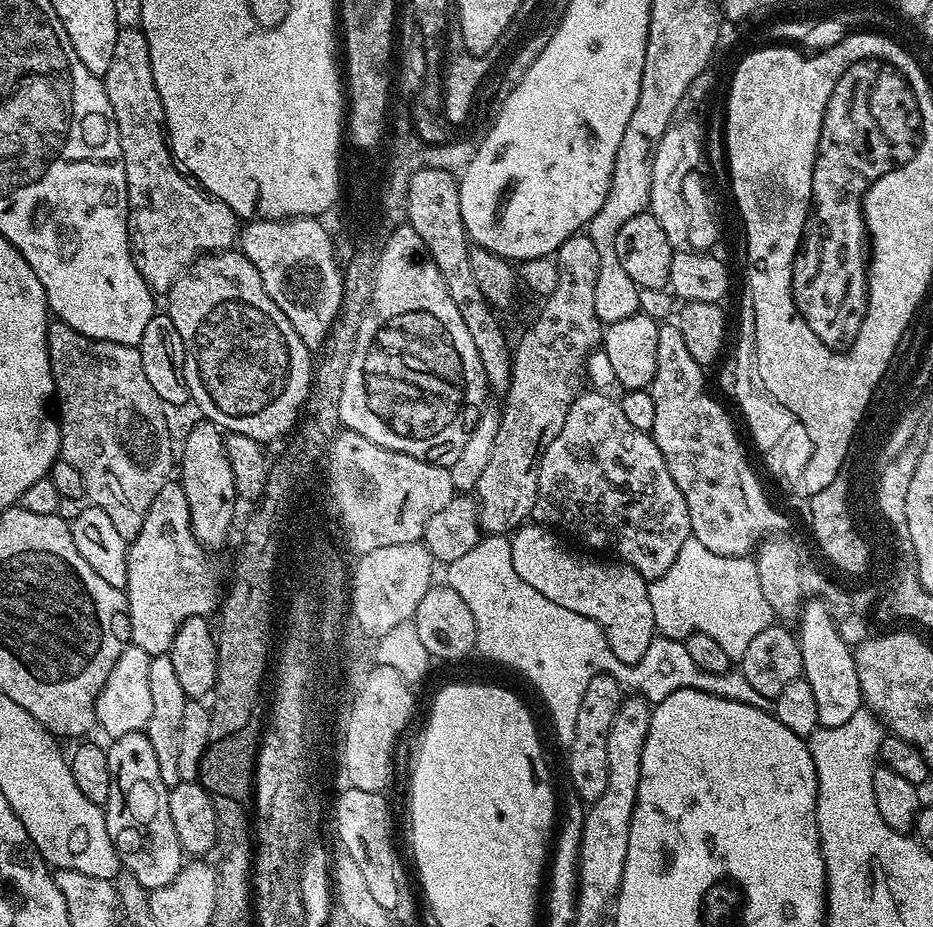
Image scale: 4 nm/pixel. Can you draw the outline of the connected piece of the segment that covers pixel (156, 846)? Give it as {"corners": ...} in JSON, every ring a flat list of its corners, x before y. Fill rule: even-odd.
{"corners":[[147,731,134,734,122,734,107,745,106,751,110,762,110,798,102,805,106,818,106,830,110,834,110,842,120,856,121,865,142,882,146,889,161,888,179,874,186,853,180,847,178,834,174,830,174,822,170,818,168,794,170,789,162,782,162,774,158,774,158,758,154,755,154,746,150,746]]}

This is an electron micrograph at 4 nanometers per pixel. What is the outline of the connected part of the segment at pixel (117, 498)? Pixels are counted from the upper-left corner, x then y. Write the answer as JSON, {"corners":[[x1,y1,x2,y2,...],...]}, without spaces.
{"corners":[[53,319,48,325,48,353,50,354,50,370,54,377,54,393,55,403,60,403,60,412,58,408,58,419,60,421,60,456,66,462,70,462,70,466,78,469,78,474,82,474,82,486,84,487,84,495,87,503,94,508,106,510,108,517,114,521,114,526,118,530,118,534,122,534,122,538,131,541,138,534,138,530,142,530,142,522,146,522,146,514,150,510,150,502,154,502,154,498,158,498,158,490,162,490,162,486,166,486,170,482,171,474,174,472,174,448,172,452,172,432,168,429,168,416,166,413,166,405,158,398,158,394,150,387,150,381,146,378,146,370,142,367,142,354,139,347,131,344,119,344,118,342,110,342,109,340,95,340,86,334,78,334,78,330,74,330,70,326,66,326,66,322]]}

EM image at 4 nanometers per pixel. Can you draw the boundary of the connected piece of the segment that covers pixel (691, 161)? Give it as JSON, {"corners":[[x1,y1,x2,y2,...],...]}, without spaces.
{"corners":[[694,121,685,124,673,123,666,130,662,142,658,142,658,150,654,154,654,170,650,182,650,198,647,211,662,222,662,230,666,230,666,238,670,238,670,246,674,250,688,248,687,234,689,233,689,215,686,201,683,198,682,184,686,174,700,163,700,128]]}

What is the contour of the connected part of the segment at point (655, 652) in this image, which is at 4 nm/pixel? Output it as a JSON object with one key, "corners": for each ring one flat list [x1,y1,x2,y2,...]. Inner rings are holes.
{"corners":[[485,535,476,543,474,550,469,550,467,554,462,554,462,558,454,558,454,562,447,564,446,572,448,572,447,587,453,588,458,598,466,602,470,614,474,614,475,651,481,652,488,660,497,660,498,663,505,664,506,667,513,668,516,672,521,672,536,687,537,694,544,699,544,704,548,707,548,716,552,719,553,726,556,727,556,736,561,740,561,745,567,746,574,742,574,726,572,725,574,706,580,703,585,684,588,684,590,678,594,678,599,672,605,672,606,675,614,677,625,693,639,694,653,706,662,702,662,698,674,694,674,690,679,688,702,690,711,696,726,698,734,702,746,702,755,706,761,703,762,698,754,690,754,686,745,684,744,675,738,670,703,672,698,662,690,658,683,640,671,640,669,636,657,634,653,636,646,654,642,654,638,662,627,664,617,660,598,622,582,614,574,614,574,610,566,610,566,606,558,606,558,602,550,602,550,598,538,594,534,586,518,578,518,573,512,565,512,541,507,535]]}

